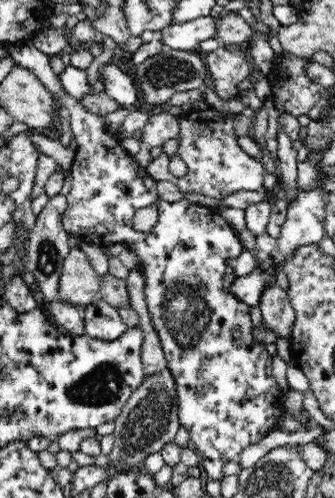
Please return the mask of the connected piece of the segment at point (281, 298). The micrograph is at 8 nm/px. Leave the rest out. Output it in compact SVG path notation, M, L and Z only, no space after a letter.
M280 286L266 288L259 300L259 309L266 326L276 333L276 336L290 340L291 328L295 319L295 310L286 290Z

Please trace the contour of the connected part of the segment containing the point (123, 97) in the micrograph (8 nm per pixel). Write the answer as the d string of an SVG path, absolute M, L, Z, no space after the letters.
M111 62L104 65L98 72L104 85L104 92L124 107L130 107L136 102L136 85L132 76L124 74L118 66Z

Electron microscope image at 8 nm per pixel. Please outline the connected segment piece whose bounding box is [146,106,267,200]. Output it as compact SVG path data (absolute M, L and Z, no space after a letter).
M193 110L177 116L180 132L178 156L186 163L188 170L185 176L176 177L168 171L170 158L162 155L148 163L148 174L155 180L168 180L184 193L196 192L216 200L222 200L228 194L242 190L257 191L263 187L266 176L265 165L258 159L246 154L238 143L234 133L234 114L215 110Z

